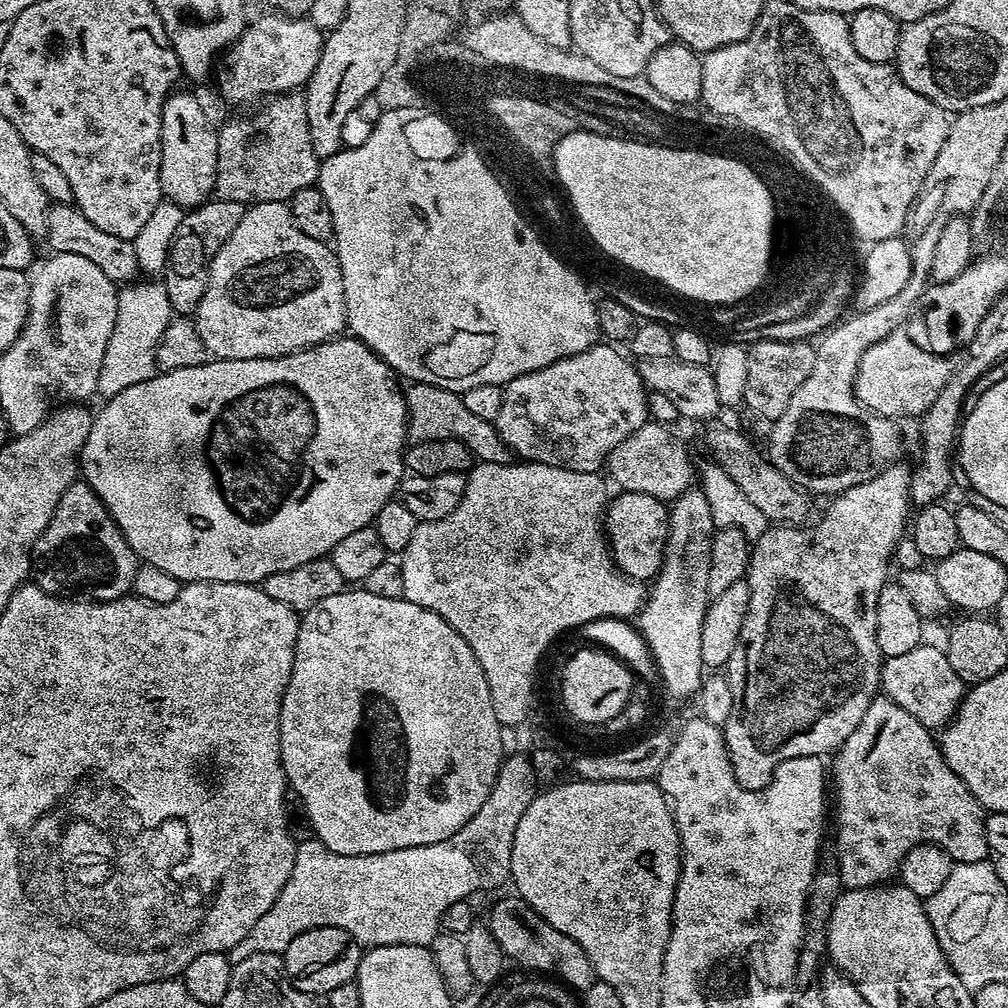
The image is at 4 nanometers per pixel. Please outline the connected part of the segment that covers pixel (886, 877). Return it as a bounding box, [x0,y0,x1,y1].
[830,698,988,889]

